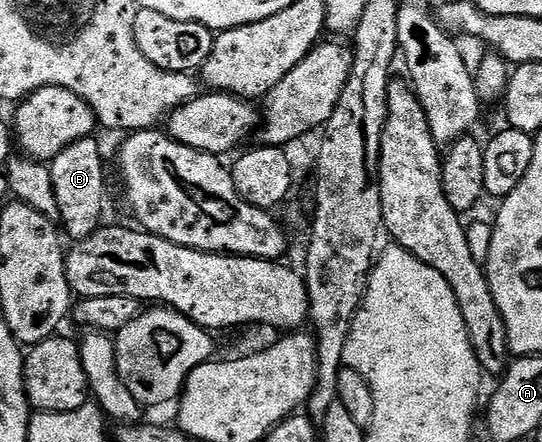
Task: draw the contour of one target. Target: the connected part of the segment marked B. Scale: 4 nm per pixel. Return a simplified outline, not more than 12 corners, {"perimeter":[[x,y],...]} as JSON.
{"perimeter":[[89,136],[50,162],[72,240],[105,221],[104,154]]}

